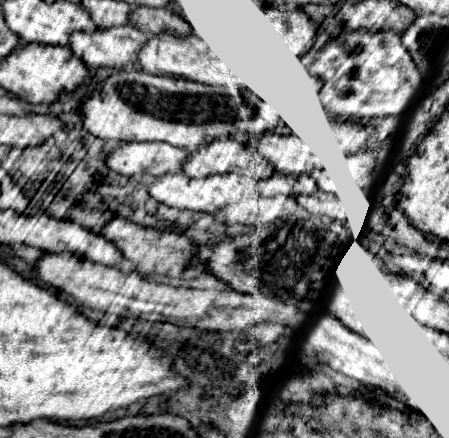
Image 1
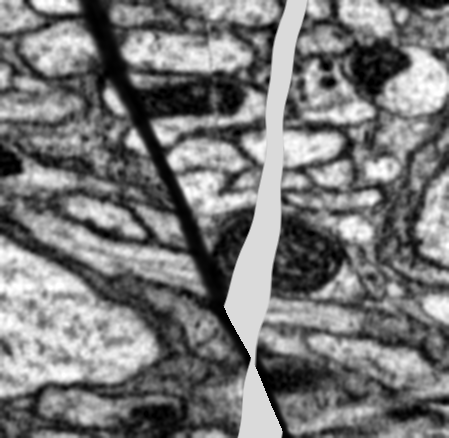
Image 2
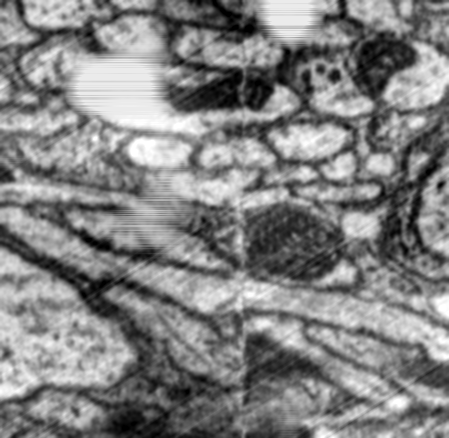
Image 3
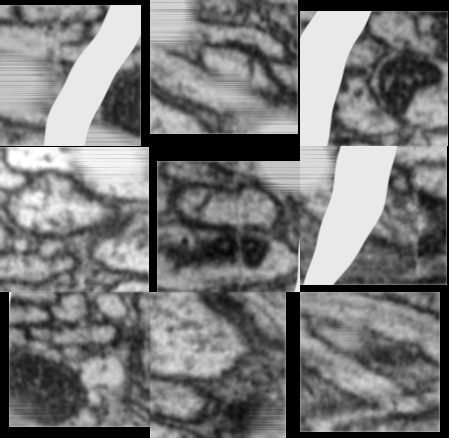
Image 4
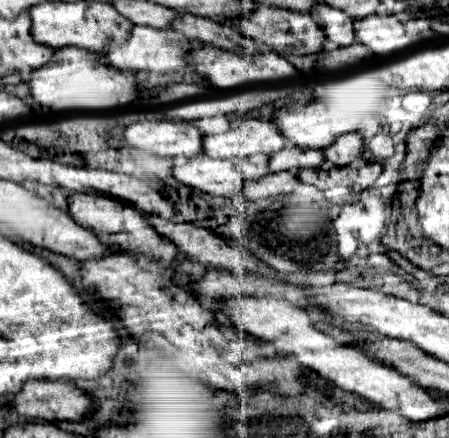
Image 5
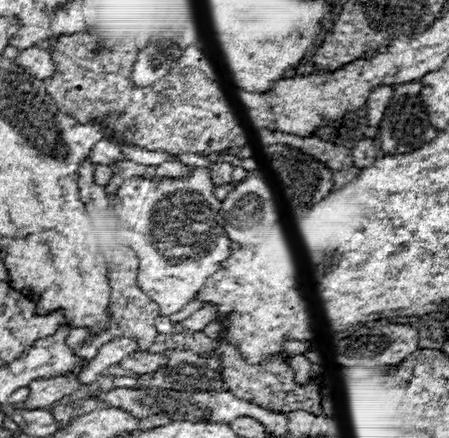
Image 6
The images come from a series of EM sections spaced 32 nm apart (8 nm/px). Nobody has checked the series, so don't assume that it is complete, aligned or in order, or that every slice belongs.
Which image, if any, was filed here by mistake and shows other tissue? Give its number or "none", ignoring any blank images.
6

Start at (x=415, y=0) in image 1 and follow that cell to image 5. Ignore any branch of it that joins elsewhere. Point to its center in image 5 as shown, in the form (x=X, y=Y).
(x=388, y=38)

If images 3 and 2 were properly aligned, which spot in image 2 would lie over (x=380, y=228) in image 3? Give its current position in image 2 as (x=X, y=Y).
(x=380, y=235)

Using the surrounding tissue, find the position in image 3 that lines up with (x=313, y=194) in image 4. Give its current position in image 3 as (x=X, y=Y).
(x=189, y=354)

